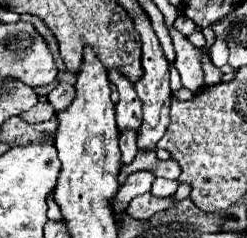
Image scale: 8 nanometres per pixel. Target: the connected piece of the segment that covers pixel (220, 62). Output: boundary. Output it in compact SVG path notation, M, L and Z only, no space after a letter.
M215 37L215 43L213 43L213 47L209 49L211 63L213 63L215 67L223 67L223 65L227 63L227 55L229 55L227 41L225 41L225 39L219 39L219 37Z

